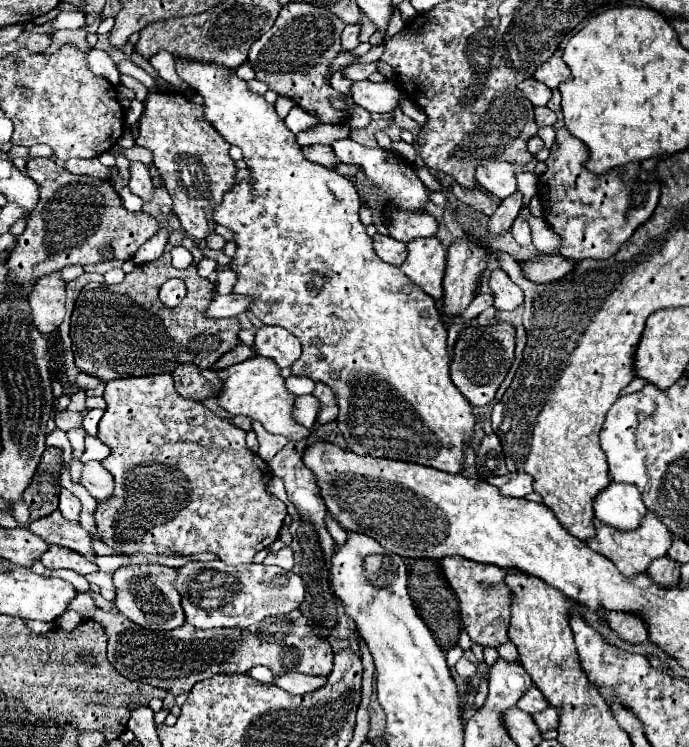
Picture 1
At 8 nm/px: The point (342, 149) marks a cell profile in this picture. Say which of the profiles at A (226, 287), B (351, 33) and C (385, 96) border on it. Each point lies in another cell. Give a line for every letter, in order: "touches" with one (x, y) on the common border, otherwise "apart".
A: apart
B: apart
C: apart

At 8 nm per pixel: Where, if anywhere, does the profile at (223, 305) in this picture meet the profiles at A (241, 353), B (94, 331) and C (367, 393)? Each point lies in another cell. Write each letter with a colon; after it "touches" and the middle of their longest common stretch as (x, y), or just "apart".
A: apart
B: touches (216, 317)
C: touches (248, 296)

